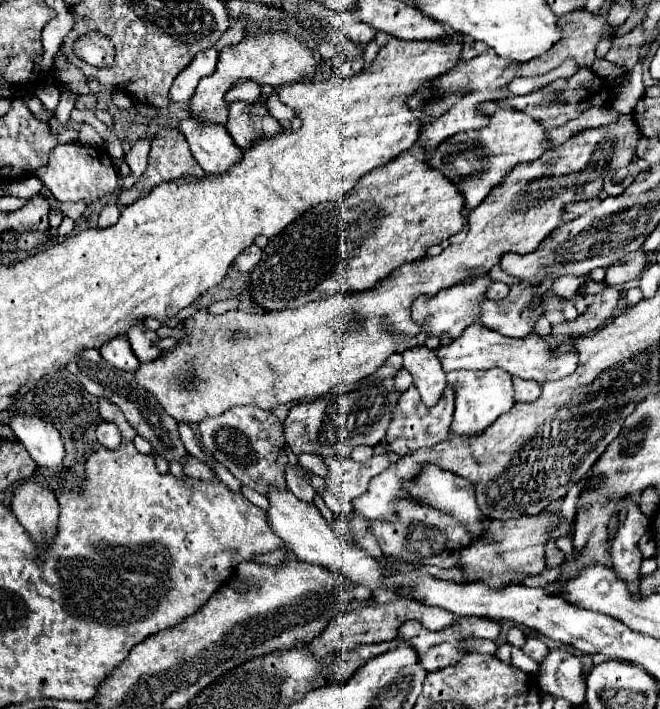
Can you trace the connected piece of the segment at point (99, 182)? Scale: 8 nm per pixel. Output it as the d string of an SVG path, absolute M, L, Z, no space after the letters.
M65 143L57 145L51 151L49 163L43 165L35 175L43 181L43 185L53 193L61 203L65 201L85 201L95 203L105 195L111 195L119 189L119 173L113 167L109 153L103 147L89 147L81 143Z

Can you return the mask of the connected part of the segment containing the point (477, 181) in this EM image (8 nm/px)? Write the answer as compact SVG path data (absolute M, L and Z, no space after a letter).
M483 103L479 107L481 113L487 113L489 123L485 128L480 128L471 133L457 133L453 137L449 137L447 141L443 141L437 149L435 155L429 153L427 149L421 147L423 155L427 157L427 163L431 163L433 167L437 167L439 171L443 171L447 175L447 153L449 145L457 145L457 141L465 141L465 137L473 137L473 145L477 145L477 149L481 149L485 155L481 157L481 161L485 161L485 173L477 173L477 177L473 177L473 193L469 193L469 185L465 185L461 189L461 193L465 193L465 203L467 203L467 211L469 213L473 207L477 207L483 199L485 199L485 189L489 189L489 181L485 181L485 177L489 177L489 173L505 173L505 169L513 169L517 163L529 163L539 159L549 147L547 147L547 133L545 129L529 115L513 111L511 107L495 107L493 103Z

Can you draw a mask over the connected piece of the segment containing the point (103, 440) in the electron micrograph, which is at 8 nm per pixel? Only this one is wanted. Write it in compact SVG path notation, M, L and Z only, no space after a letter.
M99 423L95 435L97 435L97 441L107 449L117 449L117 445L121 443L121 435L115 423Z

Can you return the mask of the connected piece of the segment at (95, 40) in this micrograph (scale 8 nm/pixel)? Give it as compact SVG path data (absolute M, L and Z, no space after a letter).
M85 33L83 37L79 37L73 45L73 53L93 65L93 67L111 67L113 65L113 57L115 57L115 49L113 49L113 41L107 35L101 33Z

